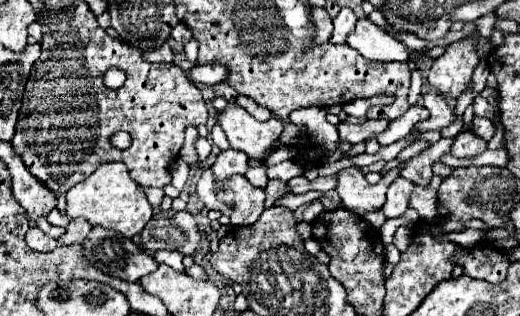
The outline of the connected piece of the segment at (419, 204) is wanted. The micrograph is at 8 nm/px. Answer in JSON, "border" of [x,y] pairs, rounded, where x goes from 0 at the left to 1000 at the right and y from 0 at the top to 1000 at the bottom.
{"border":[[[833,557],[825,595],[798,589],[790,633],[787,633],[787,652],[806,671],[810,696],[837,696],[837,684],[840,684],[840,652],[837,652],[840,646],[840,595],[848,576],[852,576],[852,563]]]}

